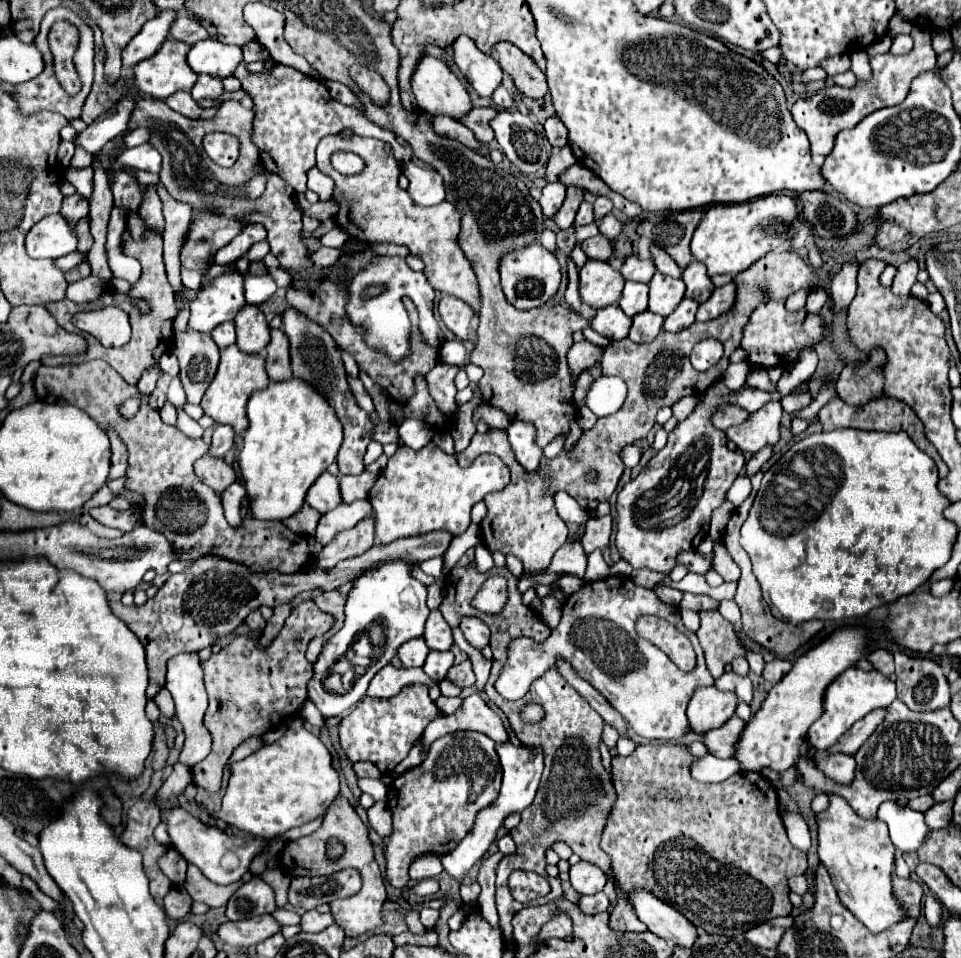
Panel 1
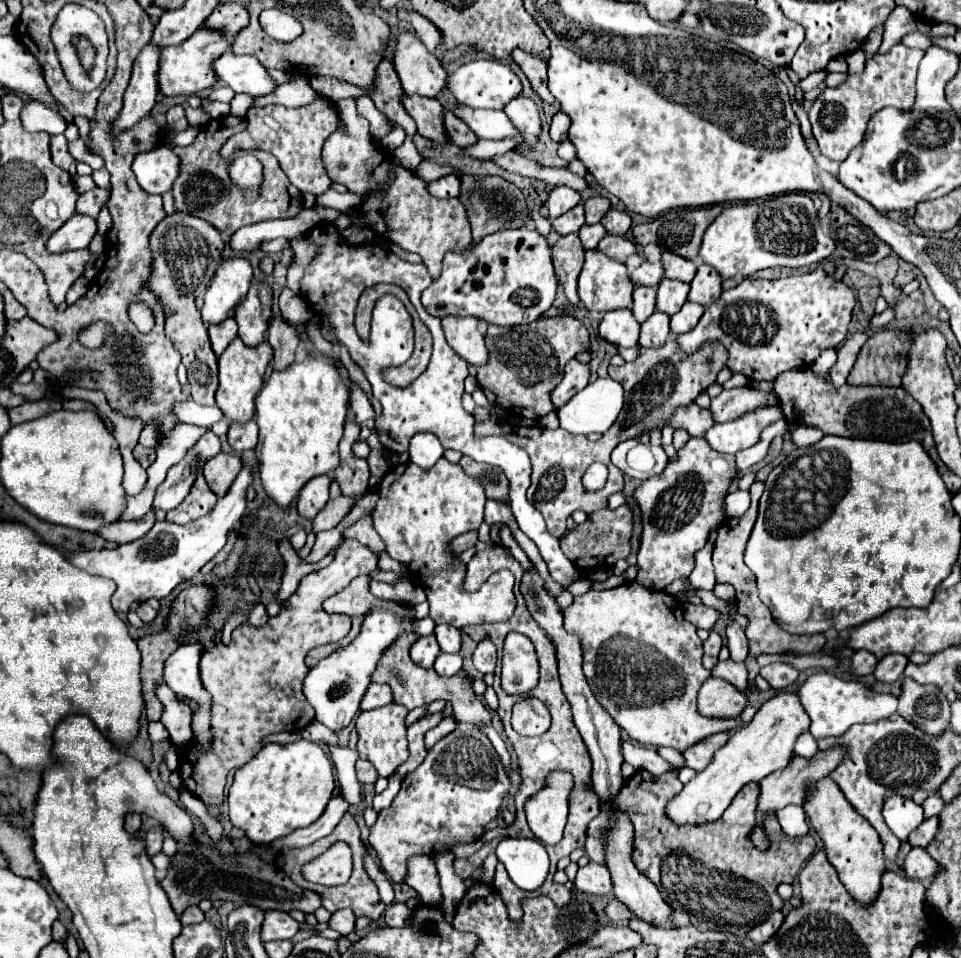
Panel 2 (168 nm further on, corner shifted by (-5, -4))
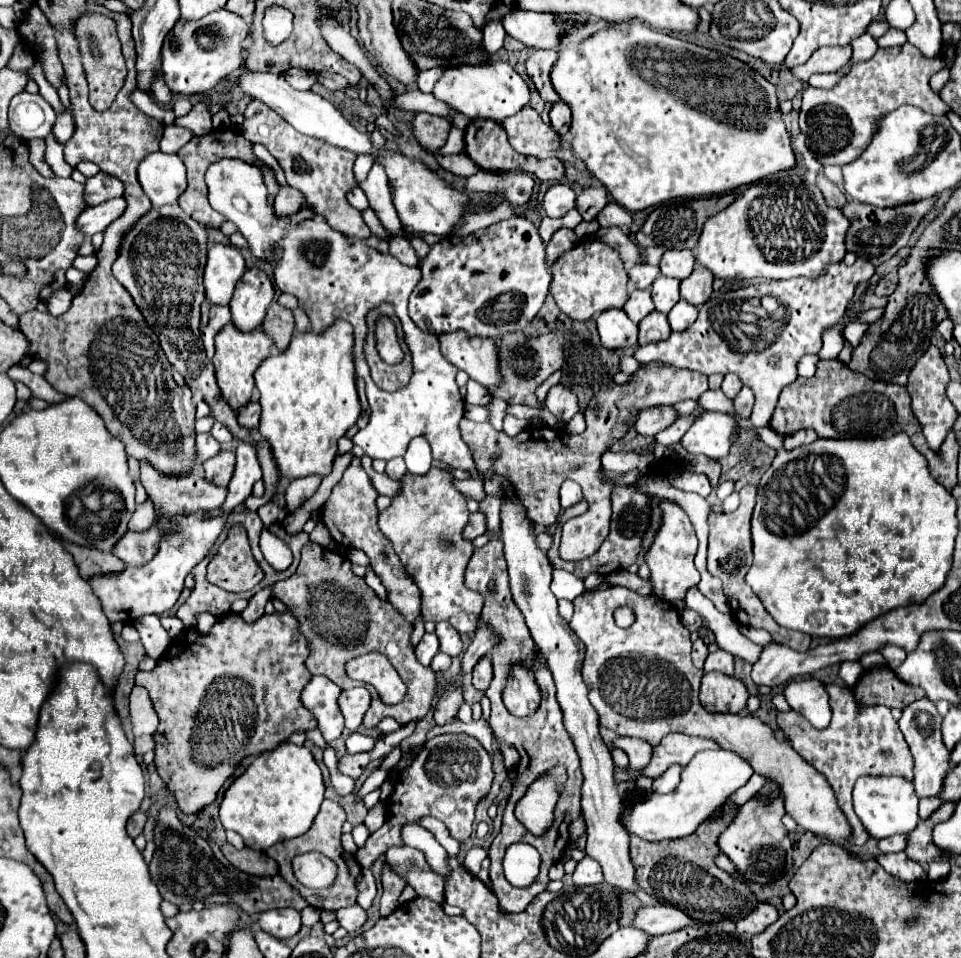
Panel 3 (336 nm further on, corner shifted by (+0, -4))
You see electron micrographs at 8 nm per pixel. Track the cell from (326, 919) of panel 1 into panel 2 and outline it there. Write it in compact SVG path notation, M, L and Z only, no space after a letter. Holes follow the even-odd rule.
M340 909L330 917L330 927L340 931L342 935L350 935L354 931L354 923L356 923L356 917L352 909Z

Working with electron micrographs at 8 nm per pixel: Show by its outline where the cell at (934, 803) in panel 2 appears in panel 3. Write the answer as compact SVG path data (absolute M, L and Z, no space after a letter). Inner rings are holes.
M927 797L927 799L921 799L919 801L919 817L921 819L927 819L943 801L939 797Z

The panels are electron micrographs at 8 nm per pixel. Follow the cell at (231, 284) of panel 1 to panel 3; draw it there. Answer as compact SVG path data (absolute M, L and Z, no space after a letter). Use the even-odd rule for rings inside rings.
M215 245L207 253L205 297L213 305L229 305L237 281L245 273L245 259L233 245Z

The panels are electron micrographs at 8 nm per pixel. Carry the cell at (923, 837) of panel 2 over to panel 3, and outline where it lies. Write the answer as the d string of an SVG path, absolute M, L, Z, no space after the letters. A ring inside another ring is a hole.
M893 835L893 837L885 837L879 841L879 849L883 853L897 853L903 851L903 847L907 847L907 837L909 835Z

